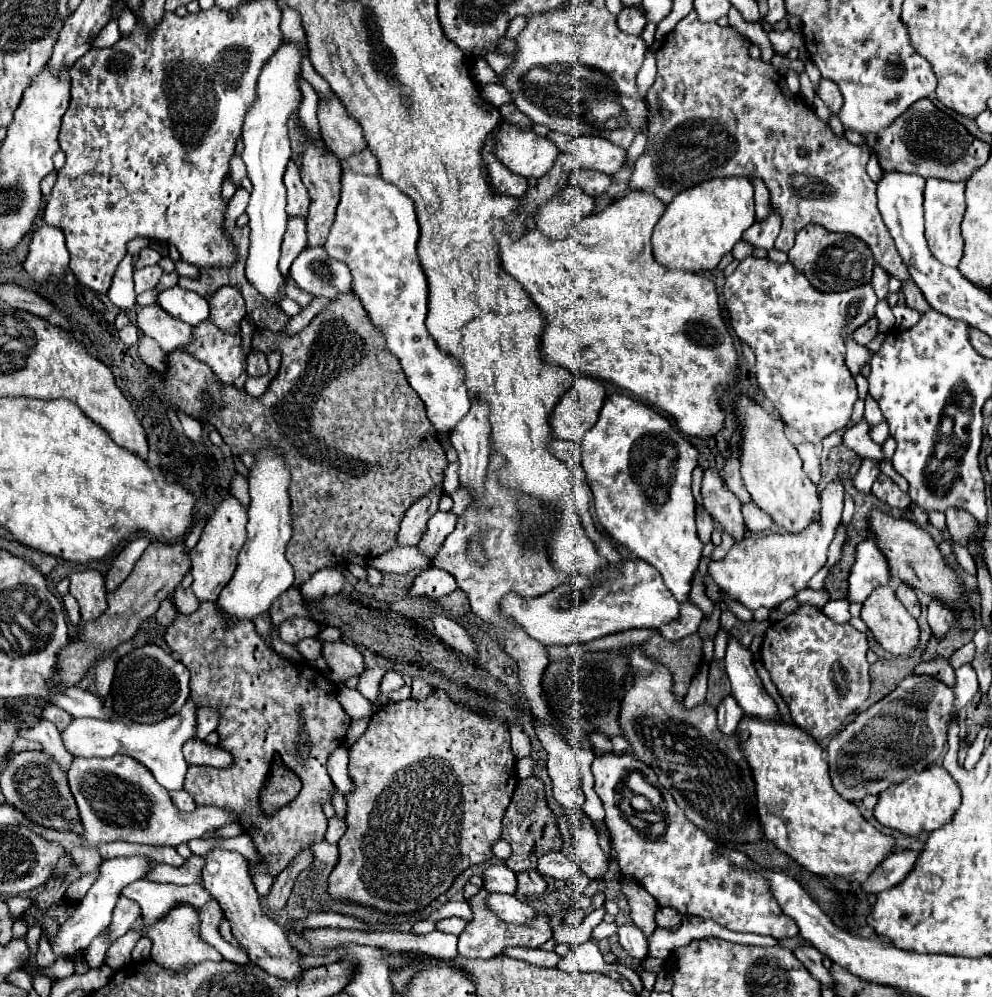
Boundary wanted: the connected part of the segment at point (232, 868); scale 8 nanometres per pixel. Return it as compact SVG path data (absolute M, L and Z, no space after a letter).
M215 849L205 855L203 885L223 907L223 913L231 923L231 933L243 945L249 959L269 975L281 977L285 981L297 981L299 975L303 973L303 967L299 963L301 951L289 941L287 933L267 915L267 911L261 905L261 897L255 891L255 885L247 871L249 871L247 859L243 855L235 851Z

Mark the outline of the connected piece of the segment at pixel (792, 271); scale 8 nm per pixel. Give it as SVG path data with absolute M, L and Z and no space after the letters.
M747 257L737 265L735 273L727 277L723 297L735 333L755 351L759 387L773 401L781 419L811 443L821 443L829 433L845 427L857 401L857 385L845 365L843 337L851 335L875 315L877 297L873 287L867 283L843 293L819 293L791 263L777 265L769 259Z

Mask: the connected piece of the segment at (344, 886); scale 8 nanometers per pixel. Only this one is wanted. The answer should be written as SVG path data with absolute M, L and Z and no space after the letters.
M433 691L425 701L407 699L389 703L383 709L379 709L371 723L367 725L365 733L349 747L349 779L353 781L353 791L345 795L347 803L347 831L339 839L339 861L335 869L329 875L329 895L335 901L347 901L363 907L371 907L383 913L415 913L427 907L431 901L435 901L441 893L445 893L459 873L463 873L471 865L481 865L493 857L491 845L501 837L501 819L505 815L505 809L511 801L511 795L517 787L517 773L515 773L515 757L511 753L511 737L509 731L503 727L501 721L479 715L475 711L469 711L467 707L457 705L451 701L443 691Z

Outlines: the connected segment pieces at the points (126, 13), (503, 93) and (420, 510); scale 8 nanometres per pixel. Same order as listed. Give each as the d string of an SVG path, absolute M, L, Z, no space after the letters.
M123 9L121 12L121 17L118 20L118 26L119 31L121 31L121 35L123 35L123 37L129 37L129 35L133 33L135 25L137 25L137 19L135 19L135 15L133 15L131 9Z
M497 83L497 85L483 85L483 93L485 93L485 99L493 107L501 107L501 105L505 105L505 103L511 101L509 91L501 83Z
M439 487L407 509L407 513L401 521L401 529L397 533L397 545L417 545L419 543L419 539L427 531L427 521L437 511L441 493L443 493L443 489Z

